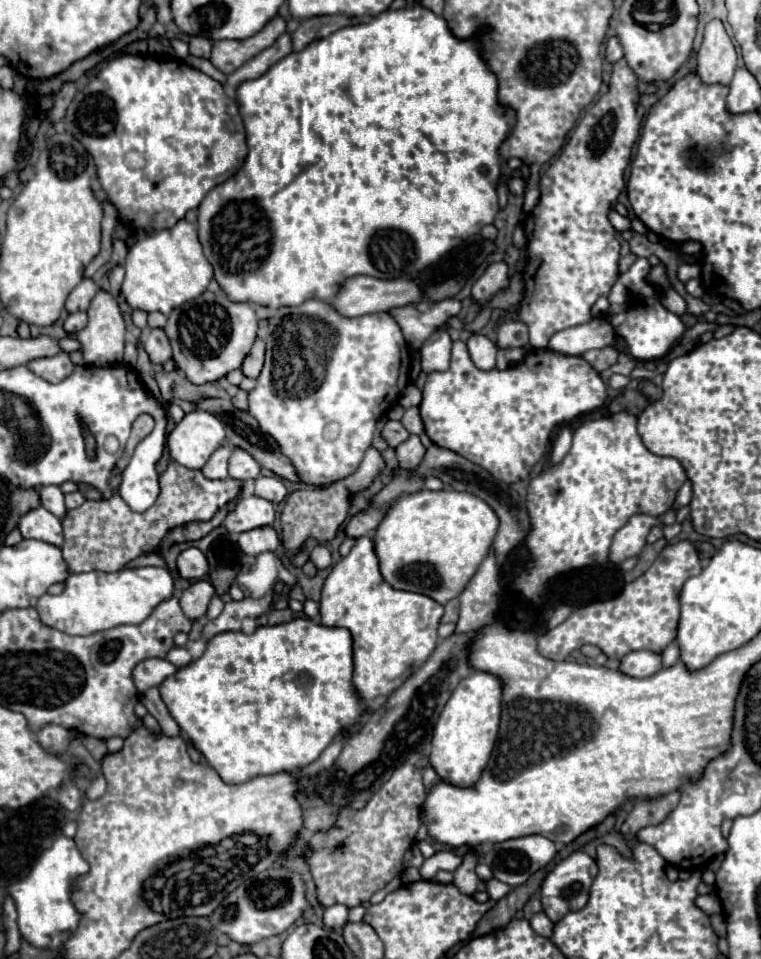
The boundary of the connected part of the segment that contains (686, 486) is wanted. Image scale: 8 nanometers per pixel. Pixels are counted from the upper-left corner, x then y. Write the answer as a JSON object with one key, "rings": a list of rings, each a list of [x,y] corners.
{"rings":[[[686,480],[686,482],[682,484],[682,488],[678,490],[678,496],[676,496],[674,508],[682,508],[682,506],[690,504],[690,498],[692,498],[692,484],[690,484],[690,480]]]}

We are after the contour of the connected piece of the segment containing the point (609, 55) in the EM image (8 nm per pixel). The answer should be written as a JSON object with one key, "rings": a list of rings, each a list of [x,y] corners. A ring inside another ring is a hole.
{"rings":[[[612,36],[612,38],[608,38],[608,42],[606,42],[606,60],[608,60],[610,64],[616,64],[620,58],[622,58],[622,48],[620,48],[618,40]]]}

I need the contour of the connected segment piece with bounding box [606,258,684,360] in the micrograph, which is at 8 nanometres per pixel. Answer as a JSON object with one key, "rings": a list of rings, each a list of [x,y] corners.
{"rings":[[[638,258],[632,264],[632,268],[618,278],[612,292],[608,294],[610,308],[606,318],[612,324],[614,334],[624,338],[630,356],[636,360],[662,358],[670,350],[670,346],[684,334],[682,320],[662,306],[658,292],[646,282],[648,272],[650,272],[648,258]]]}

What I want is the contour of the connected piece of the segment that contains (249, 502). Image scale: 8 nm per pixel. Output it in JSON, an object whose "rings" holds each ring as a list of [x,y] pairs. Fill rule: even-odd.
{"rings":[[[248,496],[236,502],[236,508],[228,512],[230,516],[224,518],[224,526],[230,532],[246,532],[260,526],[270,526],[274,522],[274,504],[258,498]]]}

